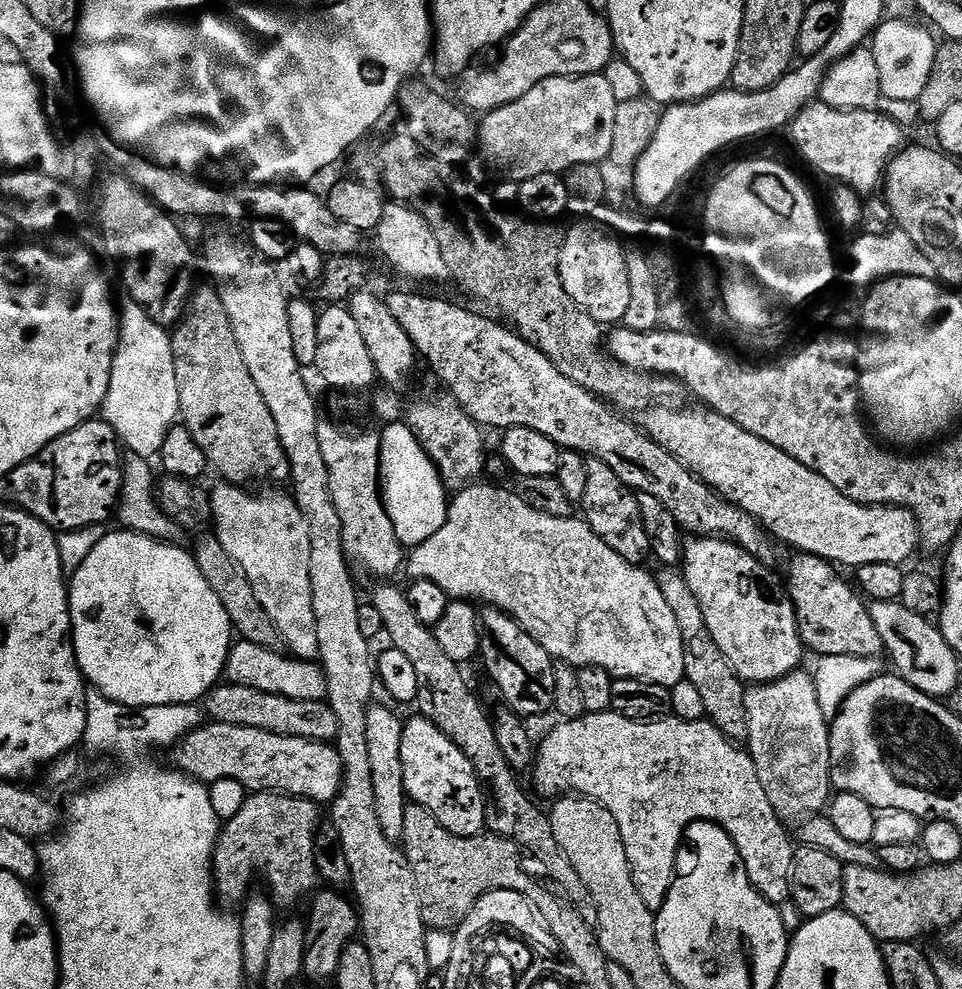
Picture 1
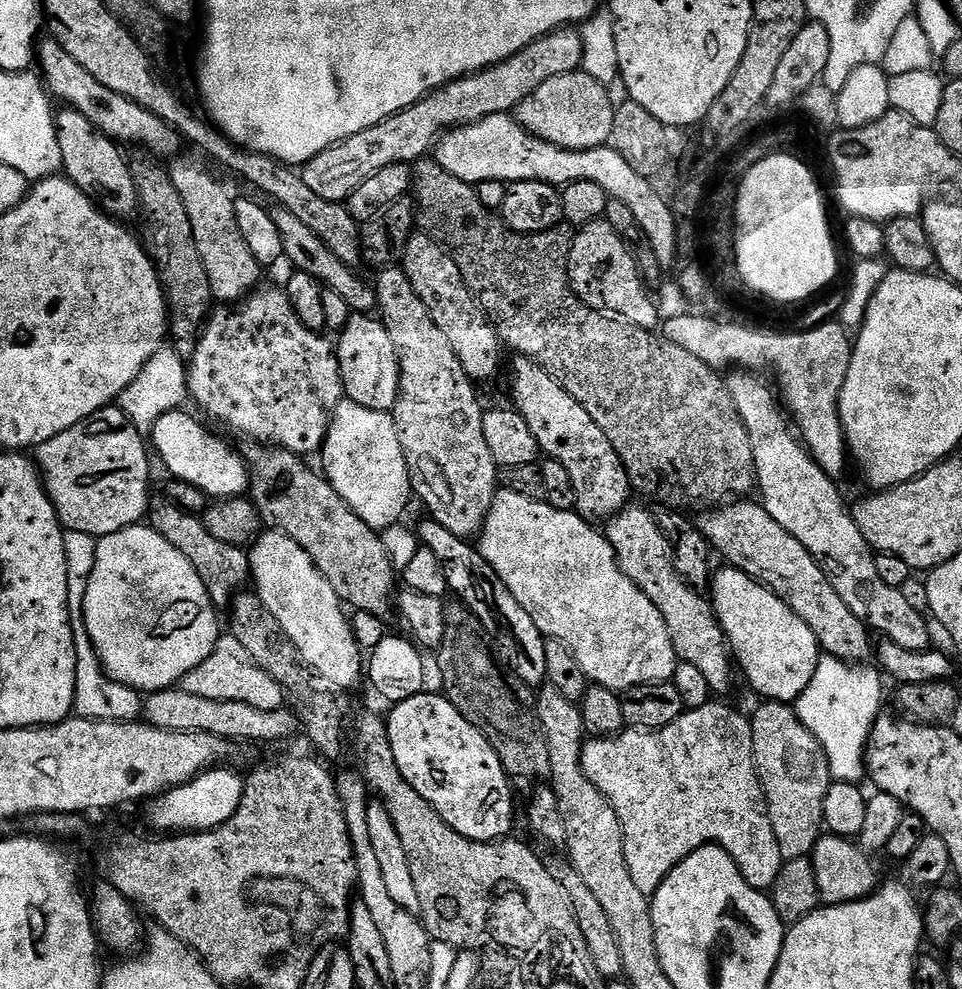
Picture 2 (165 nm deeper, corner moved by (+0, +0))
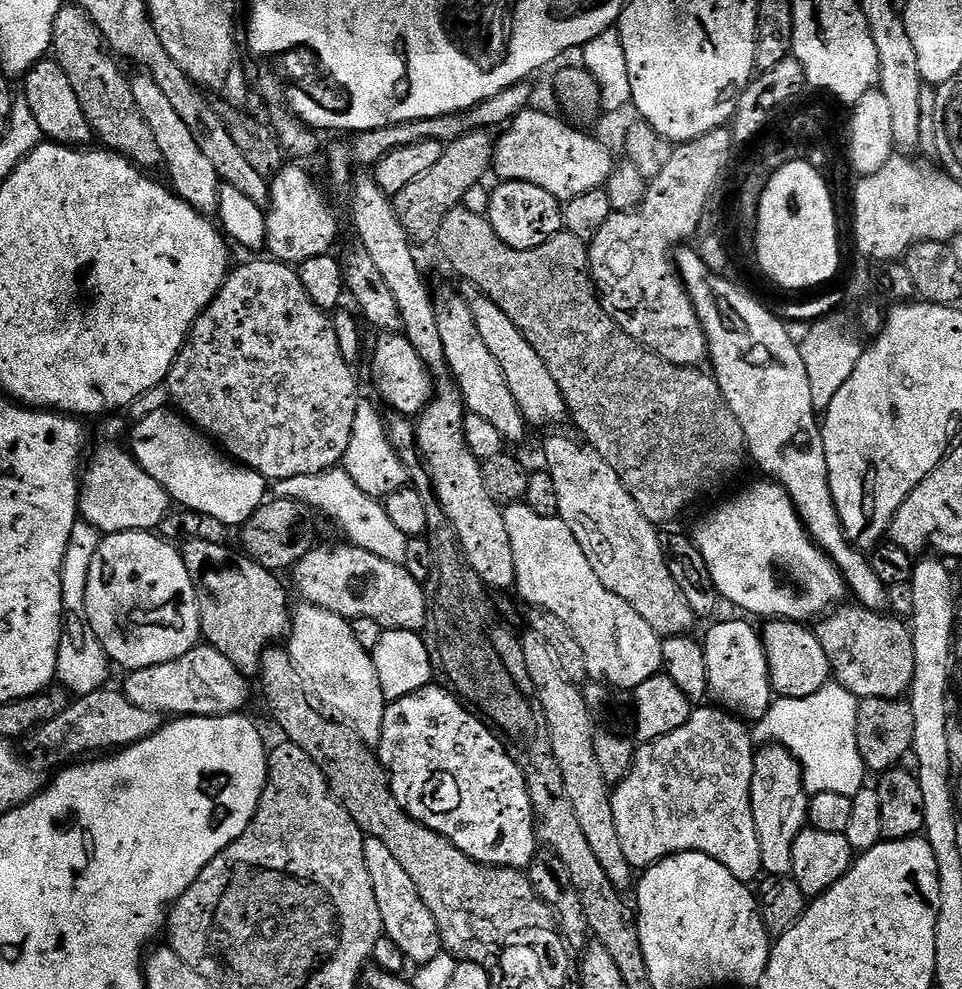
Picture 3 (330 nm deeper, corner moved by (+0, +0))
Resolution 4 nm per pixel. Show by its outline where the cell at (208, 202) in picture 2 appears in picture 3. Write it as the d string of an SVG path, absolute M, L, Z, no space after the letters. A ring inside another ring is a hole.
M140 75L131 77L134 102L138 102L138 110L142 110L147 124L150 125L150 130L154 130L154 138L162 150L166 173L168 172L167 183L172 191L177 196L181 196L194 210L205 214L215 214L218 210L222 183L218 170L214 170L214 165L208 161L206 154L199 148L194 134L190 134L186 122L182 122L181 116L174 110L174 105L167 100L158 82L154 82L154 78L150 75Z

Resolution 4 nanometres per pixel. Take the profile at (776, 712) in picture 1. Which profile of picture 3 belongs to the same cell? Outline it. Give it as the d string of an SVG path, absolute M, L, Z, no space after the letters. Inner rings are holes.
M765 743L754 758L750 802L754 810L754 826L758 826L758 846L762 846L762 866L769 877L791 877L794 838L798 838L808 824L809 799L810 794L804 788L804 772L794 754L781 744Z

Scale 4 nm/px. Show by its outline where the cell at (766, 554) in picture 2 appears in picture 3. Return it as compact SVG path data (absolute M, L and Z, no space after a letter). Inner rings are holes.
M859 606L844 607L837 607L831 614L825 615L814 628L818 642L822 642L822 651L828 659L832 671L831 679L850 690L850 694L860 700L901 699L911 689L914 678L911 627L895 614L875 612Z

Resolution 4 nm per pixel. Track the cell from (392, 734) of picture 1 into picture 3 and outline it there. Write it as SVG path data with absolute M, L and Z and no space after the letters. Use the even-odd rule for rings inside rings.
M365 836L366 870L370 870L370 882L374 882L374 898L378 898L378 910L382 910L384 936L392 940L402 950L405 961L414 961L415 965L422 965L431 958L441 955L442 937L440 928L434 922L434 914L422 902L418 894L418 886L410 879L410 874L402 870L401 864L395 860L394 854L378 838Z

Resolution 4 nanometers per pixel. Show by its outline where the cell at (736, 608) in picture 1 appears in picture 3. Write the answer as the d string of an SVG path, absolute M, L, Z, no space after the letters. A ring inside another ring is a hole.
M769 619L765 624L768 625L762 628L762 639L773 693L780 698L806 698L818 694L818 690L829 683L832 671L815 631L794 620Z

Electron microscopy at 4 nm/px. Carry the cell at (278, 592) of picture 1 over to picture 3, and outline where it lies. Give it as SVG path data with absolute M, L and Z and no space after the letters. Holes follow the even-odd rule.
M317 604L301 605L292 613L292 627L286 637L286 647L298 674L302 674L311 695L329 713L337 712L332 714L356 732L363 744L379 745L386 701L382 682L378 682L378 670L374 670L372 653L362 650L362 645L354 639L351 623L343 616Z

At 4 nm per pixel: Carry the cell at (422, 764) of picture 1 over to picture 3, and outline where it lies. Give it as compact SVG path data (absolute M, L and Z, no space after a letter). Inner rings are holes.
M429 686L410 694L401 700L393 700L385 707L382 722L382 738L378 745L380 765L388 774L388 785L392 788L394 798L407 810L418 823L426 825L430 830L442 834L462 854L474 858L480 864L491 864L494 868L518 868L527 870L532 866L532 859L538 851L538 837L536 834L536 820L532 817L530 794L526 790L526 782L522 778L522 770L518 770L515 762L508 757L506 750L498 742L495 734L485 726L481 717L471 713L452 693L439 686Z

